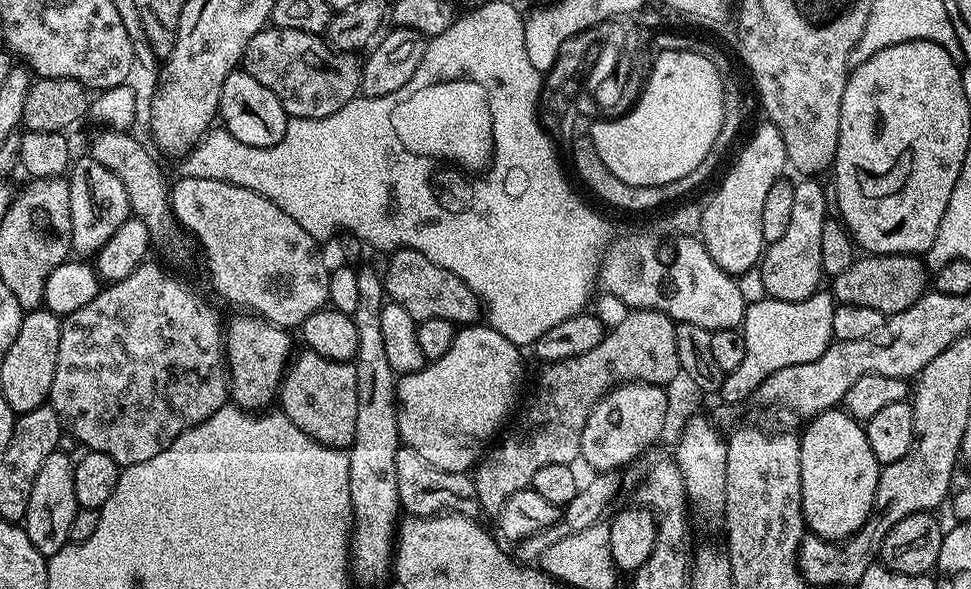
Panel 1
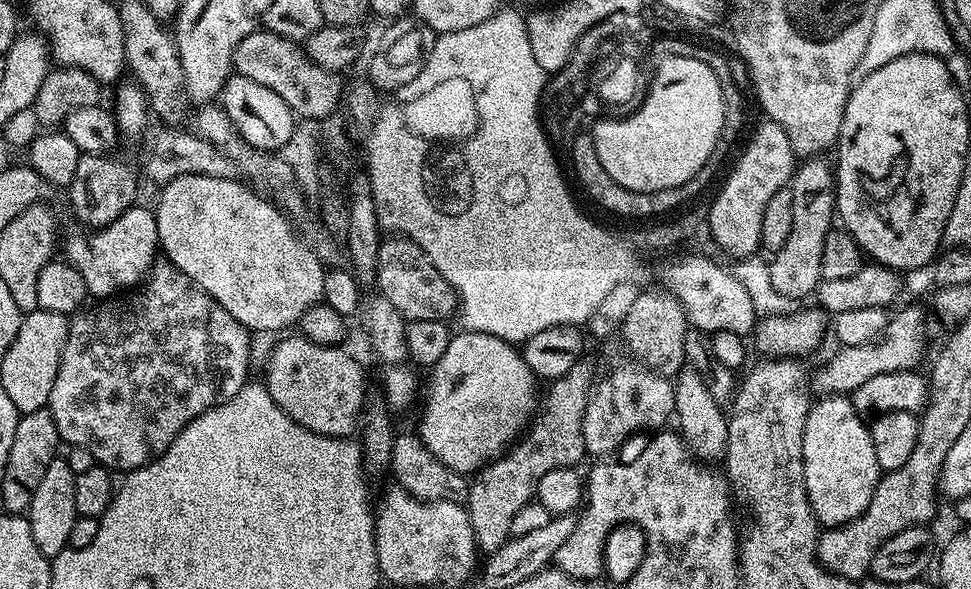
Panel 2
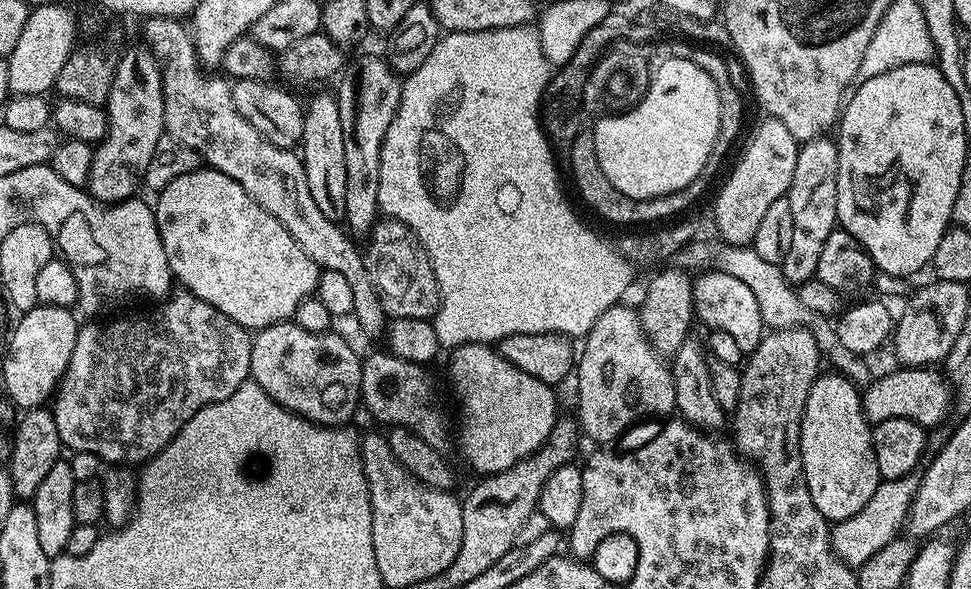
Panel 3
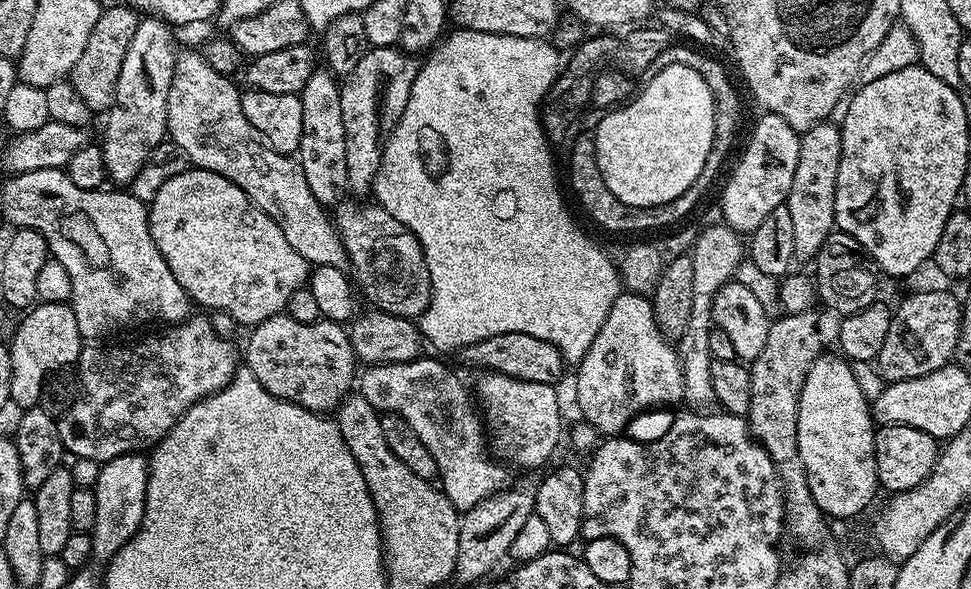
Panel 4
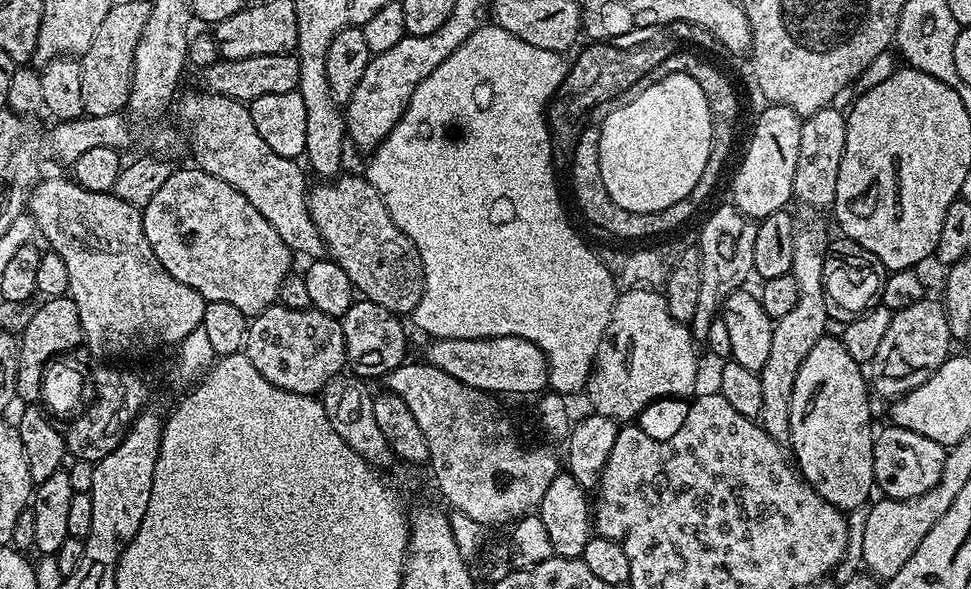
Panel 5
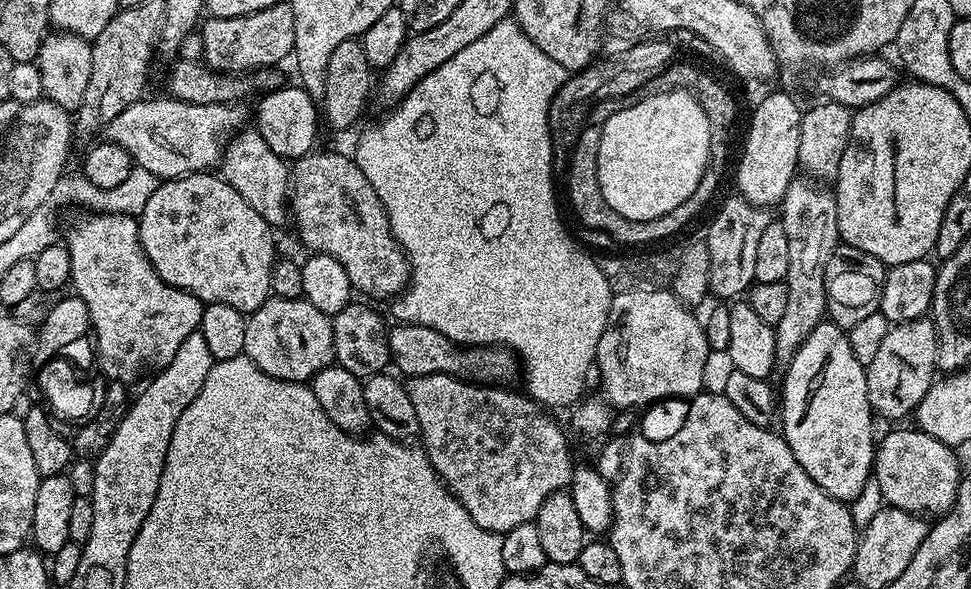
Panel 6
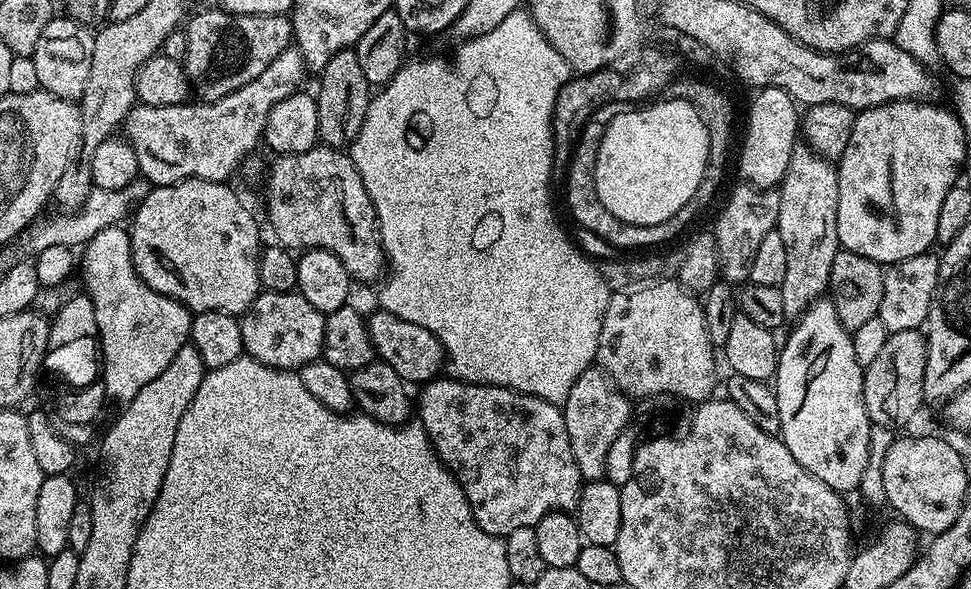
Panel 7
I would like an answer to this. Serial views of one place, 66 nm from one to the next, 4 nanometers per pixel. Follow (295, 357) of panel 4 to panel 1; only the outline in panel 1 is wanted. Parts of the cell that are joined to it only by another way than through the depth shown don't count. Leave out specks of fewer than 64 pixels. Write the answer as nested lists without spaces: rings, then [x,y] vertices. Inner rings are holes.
[[[307,350],[301,353],[300,357],[297,355],[291,361],[280,381],[279,411],[290,418],[290,422],[294,422],[302,434],[314,438],[319,444],[347,450],[354,442],[354,426],[358,419],[358,374],[355,363],[322,358],[322,354]]]

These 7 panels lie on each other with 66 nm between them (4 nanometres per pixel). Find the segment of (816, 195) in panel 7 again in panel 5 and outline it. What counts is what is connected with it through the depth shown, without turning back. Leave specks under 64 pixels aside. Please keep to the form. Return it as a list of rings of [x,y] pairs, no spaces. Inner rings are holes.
[[[808,224],[797,227],[794,234],[794,262],[790,275],[798,286],[798,302],[794,302],[794,310],[782,314],[780,320],[772,326],[770,338],[770,354],[766,358],[766,366],[762,366],[760,381],[762,382],[762,410],[758,417],[761,428],[770,434],[781,446],[791,441],[790,434],[790,398],[794,390],[794,378],[798,378],[798,366],[818,346],[818,342],[829,331],[828,312],[830,305],[824,295],[824,263],[828,253],[830,235],[820,224]]]

